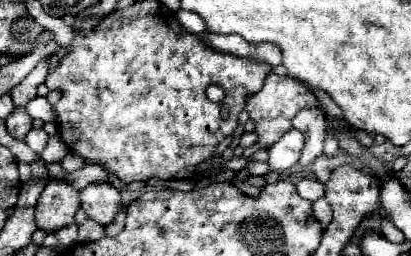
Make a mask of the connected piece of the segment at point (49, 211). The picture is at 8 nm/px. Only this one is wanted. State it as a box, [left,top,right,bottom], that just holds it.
[35,180,81,232]

